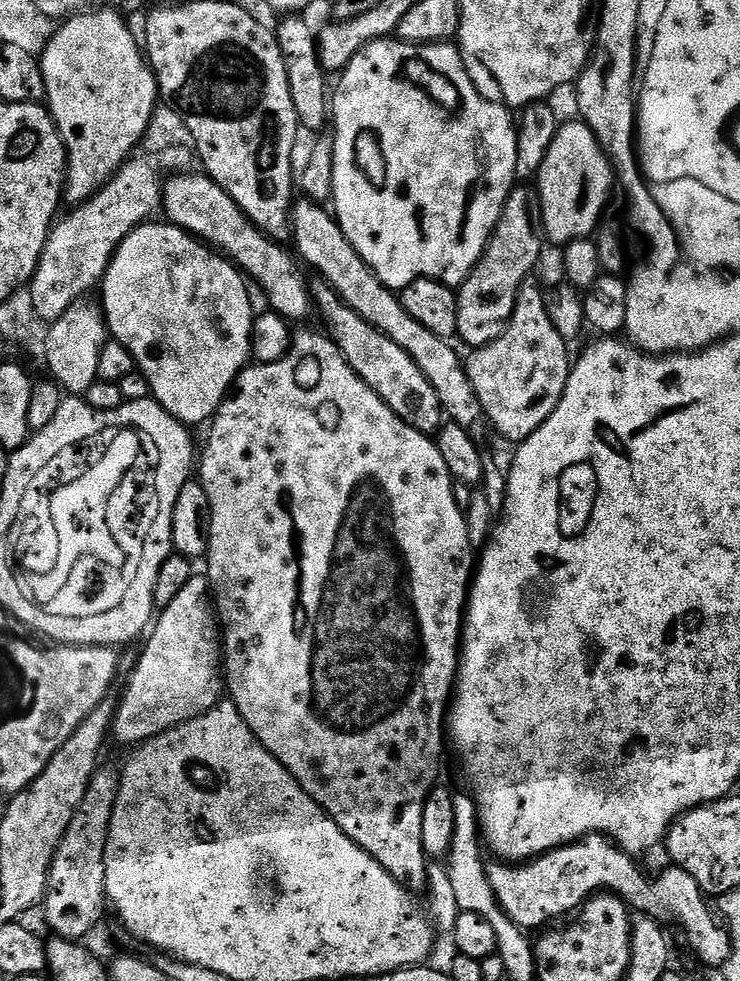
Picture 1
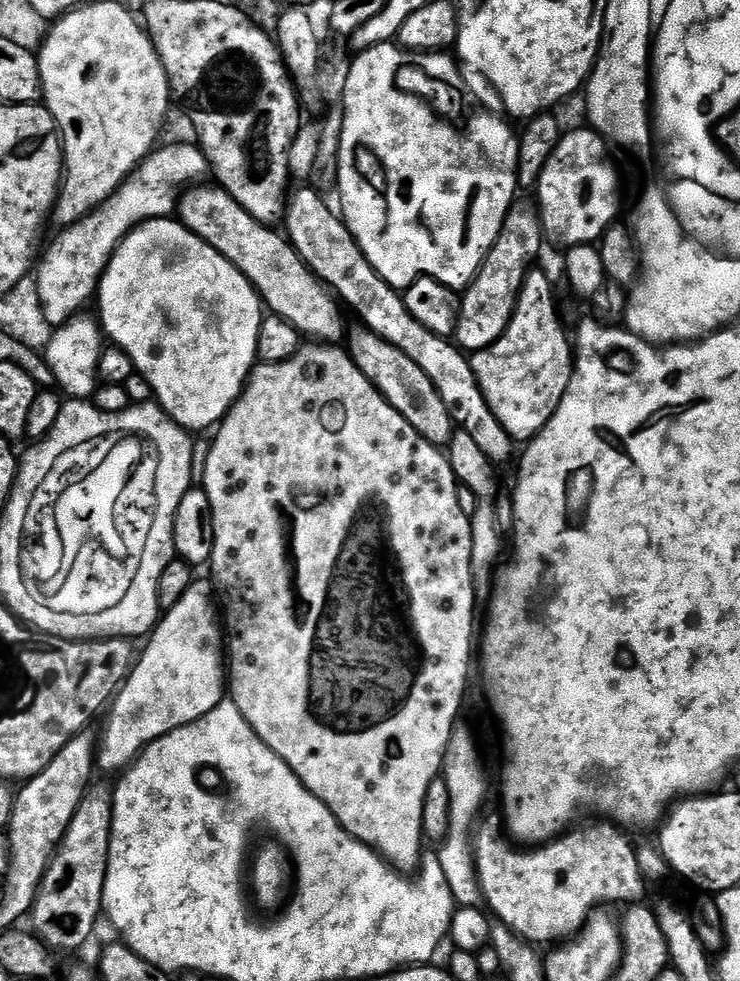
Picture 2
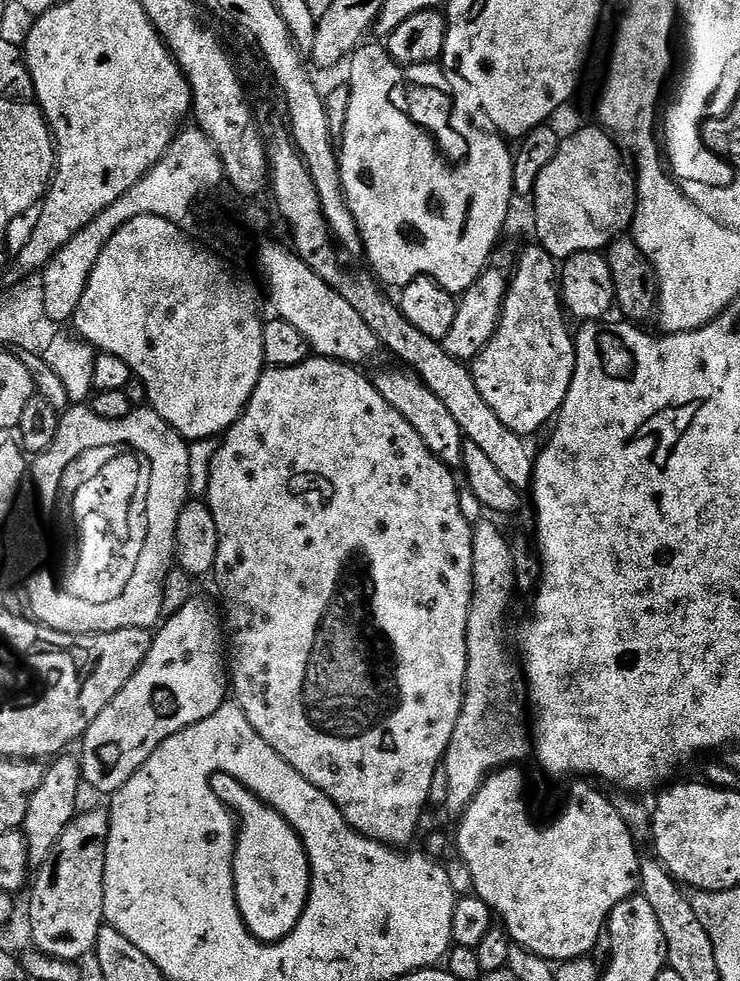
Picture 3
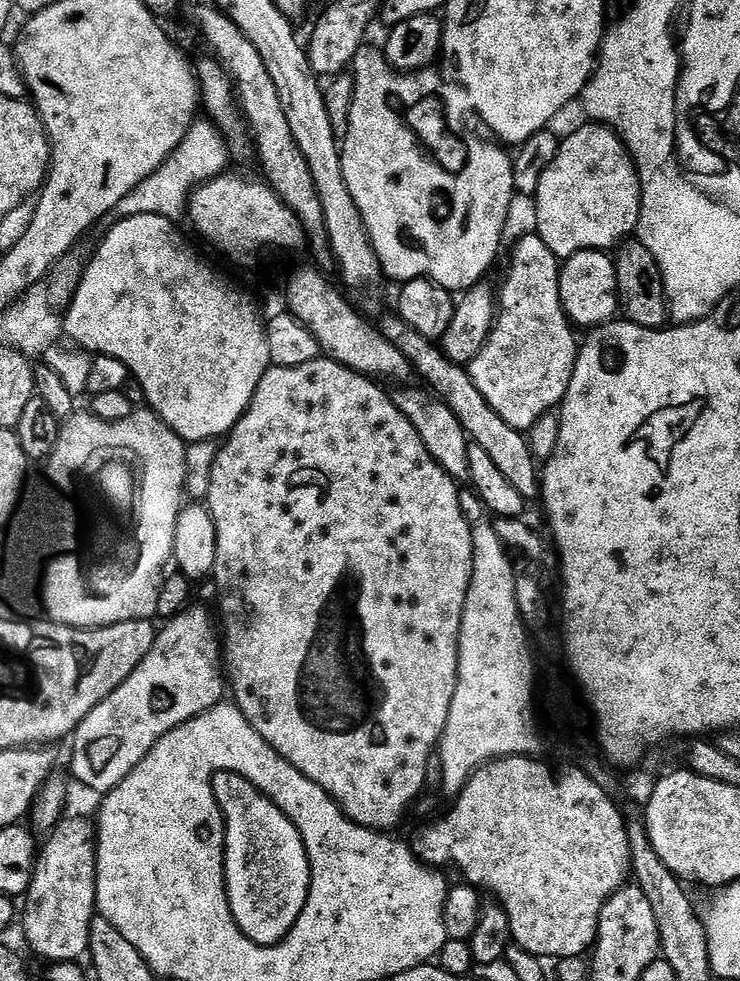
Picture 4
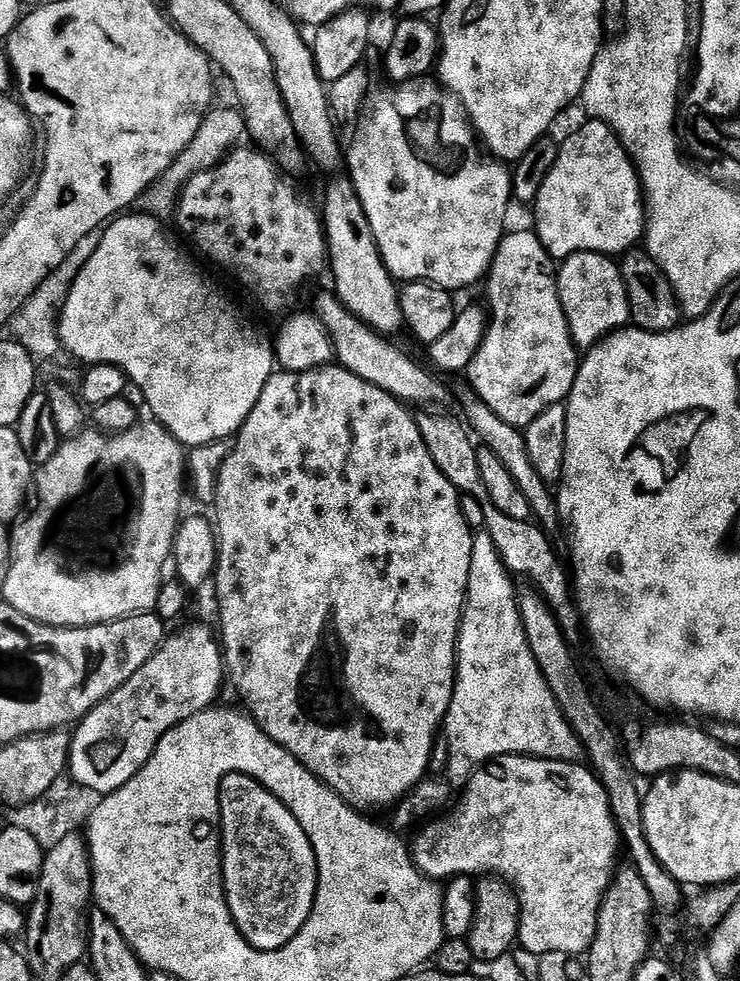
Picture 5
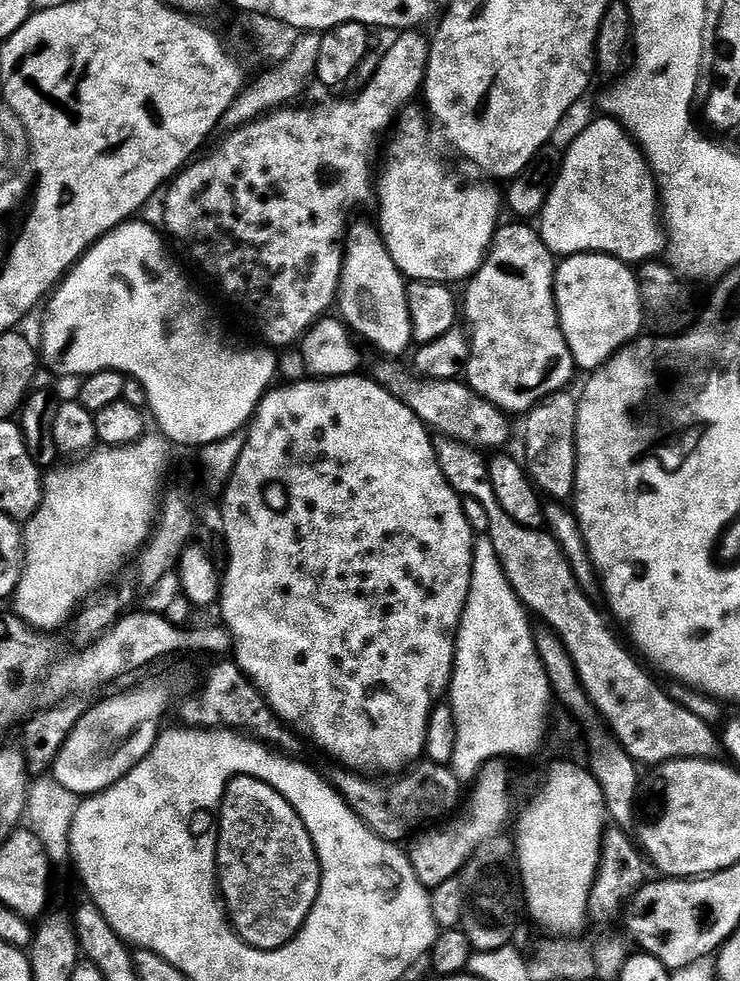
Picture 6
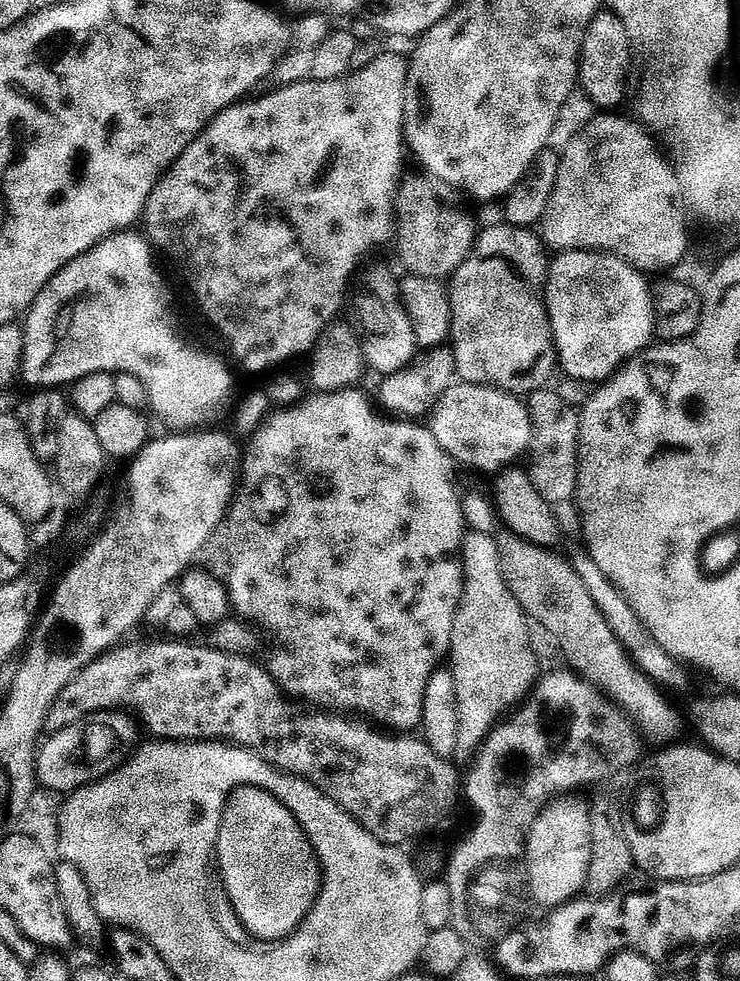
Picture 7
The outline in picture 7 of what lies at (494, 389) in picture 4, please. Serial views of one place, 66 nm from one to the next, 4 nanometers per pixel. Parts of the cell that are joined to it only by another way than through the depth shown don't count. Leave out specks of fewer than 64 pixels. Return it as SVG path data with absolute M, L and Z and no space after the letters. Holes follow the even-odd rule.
M507 222L499 223L479 233L468 260L462 262L460 269L450 277L450 347L456 354L456 371L461 381L486 384L489 388L500 388L503 392L531 394L547 389L553 383L552 375L558 372L556 339L552 337L546 303L550 256L547 256L549 253L543 239L533 229L516 228Z

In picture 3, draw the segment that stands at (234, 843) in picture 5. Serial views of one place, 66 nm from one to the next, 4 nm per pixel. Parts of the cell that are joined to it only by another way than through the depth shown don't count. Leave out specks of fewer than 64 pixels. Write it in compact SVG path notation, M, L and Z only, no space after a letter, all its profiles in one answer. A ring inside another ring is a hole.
M214 768L214 790L230 804L238 804L244 822L230 832L230 890L236 910L236 918L244 934L258 946L274 948L284 944L294 932L310 904L314 884L314 864L304 834L294 822L256 788L252 788L244 776Z

